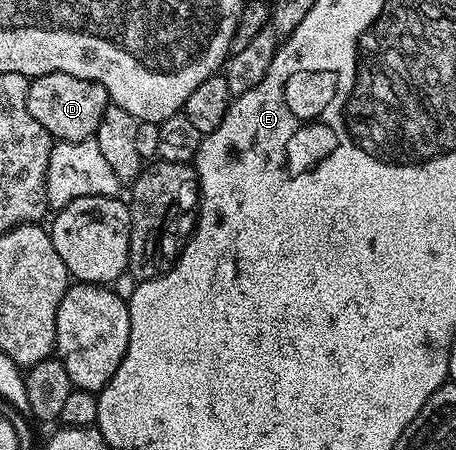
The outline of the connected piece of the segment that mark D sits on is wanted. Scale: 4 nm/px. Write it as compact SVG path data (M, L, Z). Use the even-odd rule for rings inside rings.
M53 72L36 76L28 86L28 114L48 130L55 141L80 142L91 139L97 133L104 110L110 107L110 96L104 86L95 80L76 78L76 74Z

